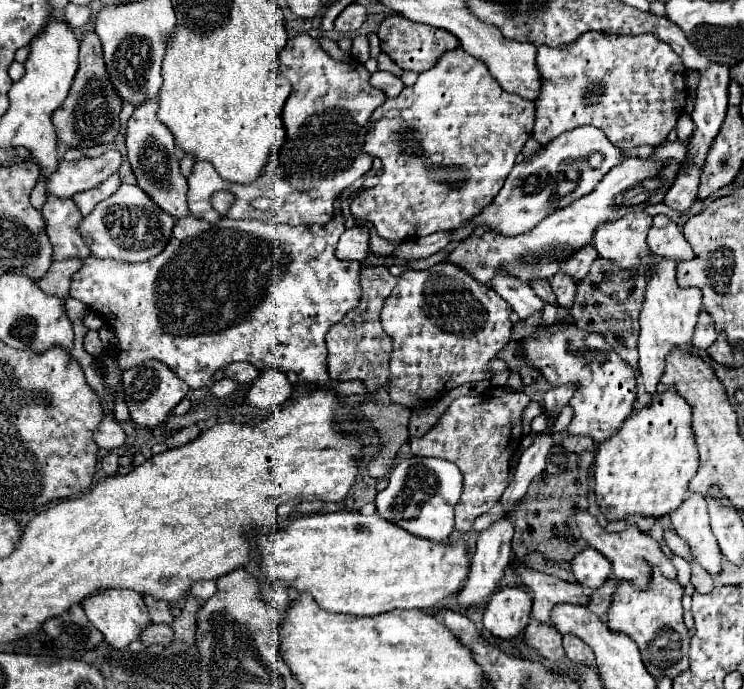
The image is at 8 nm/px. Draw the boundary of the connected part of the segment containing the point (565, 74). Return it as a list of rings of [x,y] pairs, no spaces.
[[[590,31],[586,35],[580,35],[574,43],[570,43],[566,47],[548,47],[548,45],[538,47],[538,65],[542,69],[542,91],[540,91],[540,97],[536,99],[536,121],[534,121],[534,133],[532,135],[540,145],[546,145],[552,139],[556,139],[558,133],[572,131],[580,125],[594,125],[594,127],[602,129],[606,133],[606,137],[610,139],[610,143],[614,143],[620,149],[622,147],[640,147],[640,145],[660,145],[662,141],[666,141],[668,133],[676,127],[676,121],[684,113],[684,107],[686,107],[686,83],[684,83],[686,67],[682,63],[682,57],[678,53],[674,53],[674,49],[668,43],[660,41],[656,35],[620,37],[620,39],[614,39],[614,43],[616,45],[612,45],[612,35]]]

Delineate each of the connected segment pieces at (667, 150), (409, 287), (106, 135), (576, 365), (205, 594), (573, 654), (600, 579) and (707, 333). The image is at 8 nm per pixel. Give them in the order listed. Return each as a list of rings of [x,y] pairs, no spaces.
[[[674,141],[674,143],[664,143],[656,149],[656,153],[652,155],[652,159],[658,159],[658,161],[670,161],[670,159],[676,159],[680,163],[686,163],[688,161],[688,149],[680,143],[680,141]]]
[[[442,261],[420,271],[406,269],[398,277],[394,291],[380,313],[384,331],[394,339],[390,359],[390,399],[410,409],[418,409],[458,385],[488,379],[488,361],[494,359],[494,355],[510,341],[510,311],[510,305],[496,291],[478,283],[468,271],[450,261]]]
[[[86,33],[84,39],[80,41],[80,67],[70,87],[70,93],[66,101],[52,115],[56,137],[66,147],[74,147],[80,151],[94,145],[108,145],[120,133],[120,111],[122,111],[122,99],[116,93],[110,75],[106,71],[102,43],[96,33]]]
[[[554,323],[552,327],[538,325],[534,333],[520,341],[516,359],[530,363],[538,369],[552,387],[574,385],[576,391],[570,399],[574,417],[568,425],[568,433],[584,435],[602,443],[610,439],[626,417],[636,407],[636,371],[628,365],[604,339],[602,333],[590,333],[572,323]]]
[[[196,581],[192,583],[190,593],[198,599],[210,599],[216,593],[216,581]]]
[[[570,633],[564,635],[564,649],[566,649],[566,657],[574,663],[592,663],[594,661],[594,653],[590,651],[590,647],[582,643],[582,639],[578,639],[576,635],[570,635]]]
[[[588,547],[580,553],[576,553],[576,557],[572,559],[572,573],[578,583],[582,583],[590,589],[598,589],[610,577],[612,565],[602,553]]]
[[[700,311],[698,315],[698,323],[694,329],[694,347],[700,349],[708,349],[712,343],[716,341],[716,329],[714,329],[714,321],[710,319],[710,315],[706,311]]]

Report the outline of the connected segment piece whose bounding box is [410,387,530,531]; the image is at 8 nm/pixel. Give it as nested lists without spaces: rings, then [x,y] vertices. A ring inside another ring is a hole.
[[[490,387],[482,395],[458,397],[450,403],[438,423],[422,437],[412,437],[410,447],[420,457],[440,457],[458,465],[464,477],[464,491],[456,505],[456,529],[472,529],[476,517],[488,513],[508,485],[510,459],[522,441],[522,413],[530,397],[508,387]]]

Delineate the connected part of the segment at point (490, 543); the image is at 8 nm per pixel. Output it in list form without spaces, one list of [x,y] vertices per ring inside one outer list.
[[[500,519],[500,521],[492,523],[488,529],[484,529],[480,533],[480,537],[476,541],[476,553],[472,557],[472,571],[470,571],[468,583],[458,593],[458,603],[460,603],[462,609],[468,611],[468,609],[484,603],[496,591],[496,585],[502,579],[504,569],[510,565],[510,559],[512,559],[512,547],[510,547],[512,533],[514,533],[514,527],[506,519]]]

